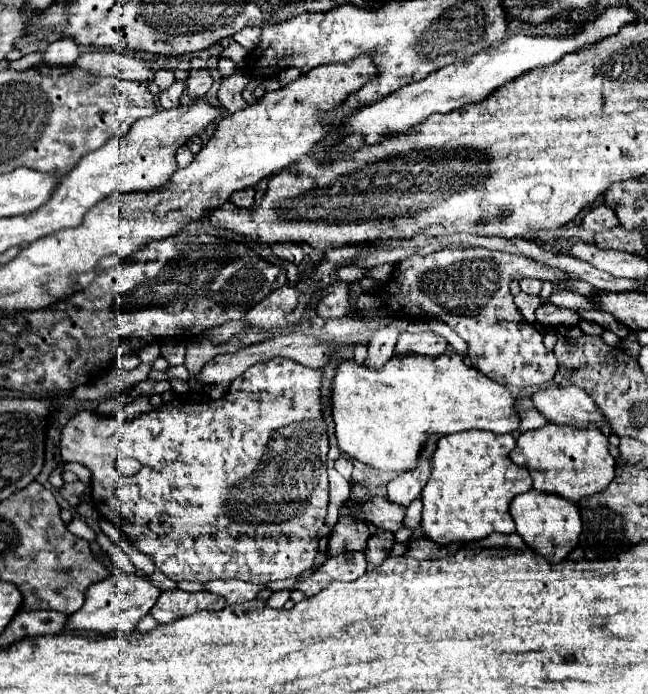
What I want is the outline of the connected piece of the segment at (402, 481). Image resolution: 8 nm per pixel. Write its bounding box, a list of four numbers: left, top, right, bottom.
[388,435,438,507]

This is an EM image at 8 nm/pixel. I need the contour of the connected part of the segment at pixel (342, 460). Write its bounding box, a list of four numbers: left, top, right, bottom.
[334,455,352,479]

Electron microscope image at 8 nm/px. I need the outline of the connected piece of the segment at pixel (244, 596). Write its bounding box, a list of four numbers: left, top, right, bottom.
[204,581,262,605]

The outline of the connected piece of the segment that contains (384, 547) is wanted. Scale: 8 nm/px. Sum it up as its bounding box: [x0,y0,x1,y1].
[364,531,394,571]

